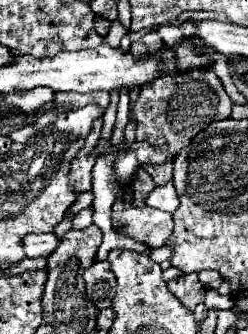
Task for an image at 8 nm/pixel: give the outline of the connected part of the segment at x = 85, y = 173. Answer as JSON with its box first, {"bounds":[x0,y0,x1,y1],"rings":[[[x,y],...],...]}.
{"bounds":[70,120,102,194],"rings":[[[96,120],[92,132],[86,138],[86,146],[72,160],[70,180],[74,182],[74,188],[76,188],[78,194],[92,188],[92,176],[90,174],[92,174],[92,166],[94,166],[94,160],[96,160],[96,158],[92,158],[92,150],[96,148],[96,142],[100,140],[100,128],[102,128],[102,120]]]}

